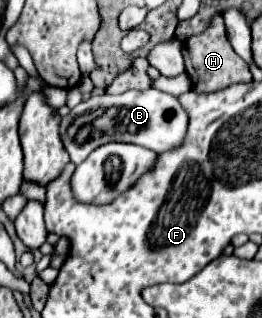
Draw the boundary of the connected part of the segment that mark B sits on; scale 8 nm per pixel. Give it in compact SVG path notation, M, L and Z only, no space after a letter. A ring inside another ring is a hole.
M148 88L148 90L130 90L118 96L102 94L90 96L70 110L68 116L60 118L60 138L66 152L70 154L72 164L80 164L92 150L108 142L130 142L154 152L166 152L182 144L186 136L188 116L182 110L176 96ZM74 122L78 122L74 126Z

